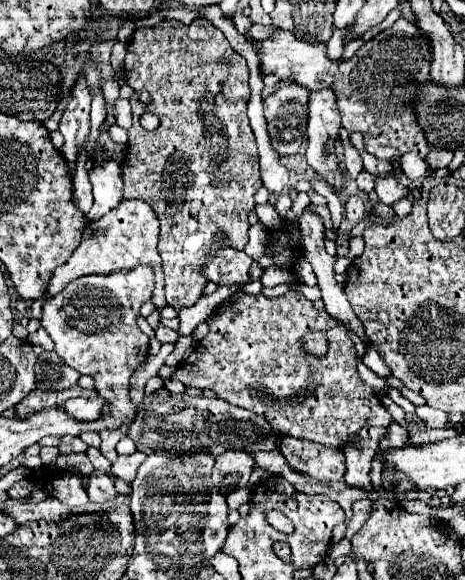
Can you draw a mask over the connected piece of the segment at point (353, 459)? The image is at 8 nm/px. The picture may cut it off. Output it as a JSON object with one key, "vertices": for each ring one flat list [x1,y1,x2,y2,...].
{"vertices":[[361,428,359,434,353,438,353,442,349,442,347,446,345,444,341,446,341,452,345,454,345,466,347,466,343,480,349,486,373,490,369,480,371,460,379,442,385,436,387,436,387,428]]}

